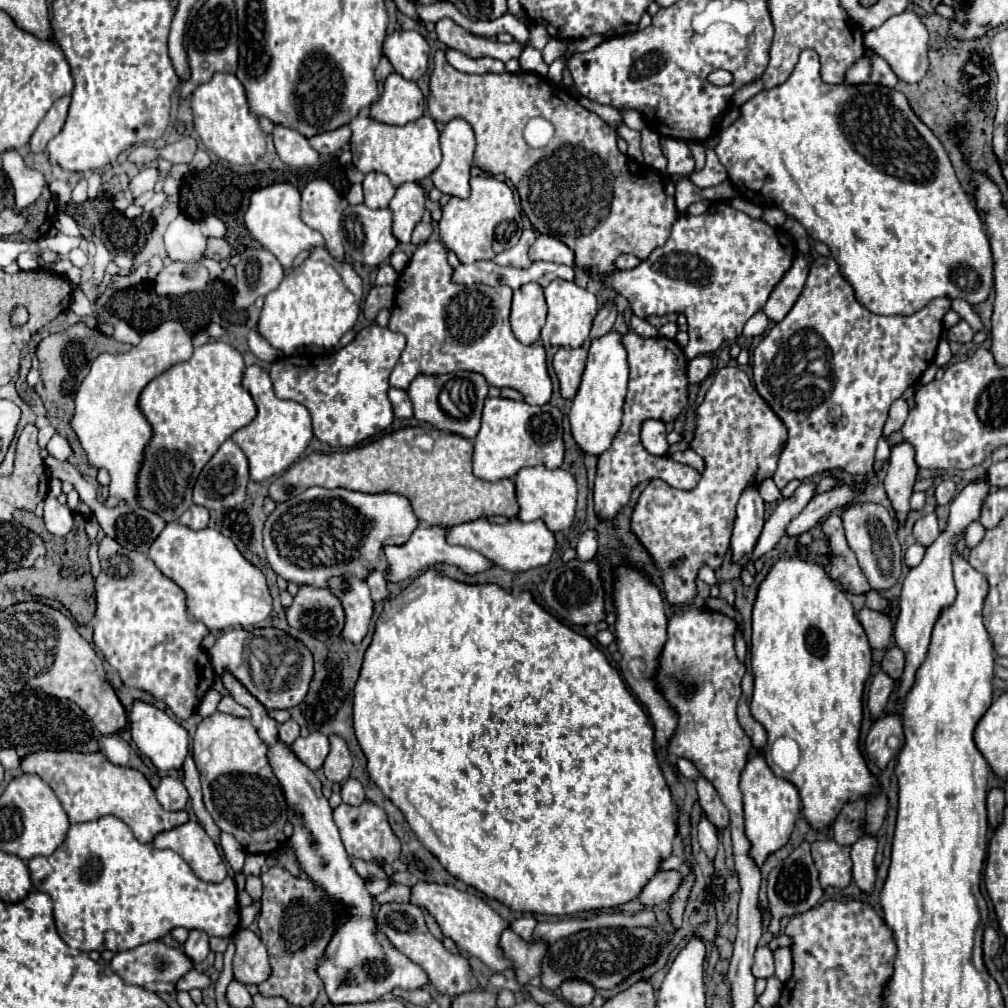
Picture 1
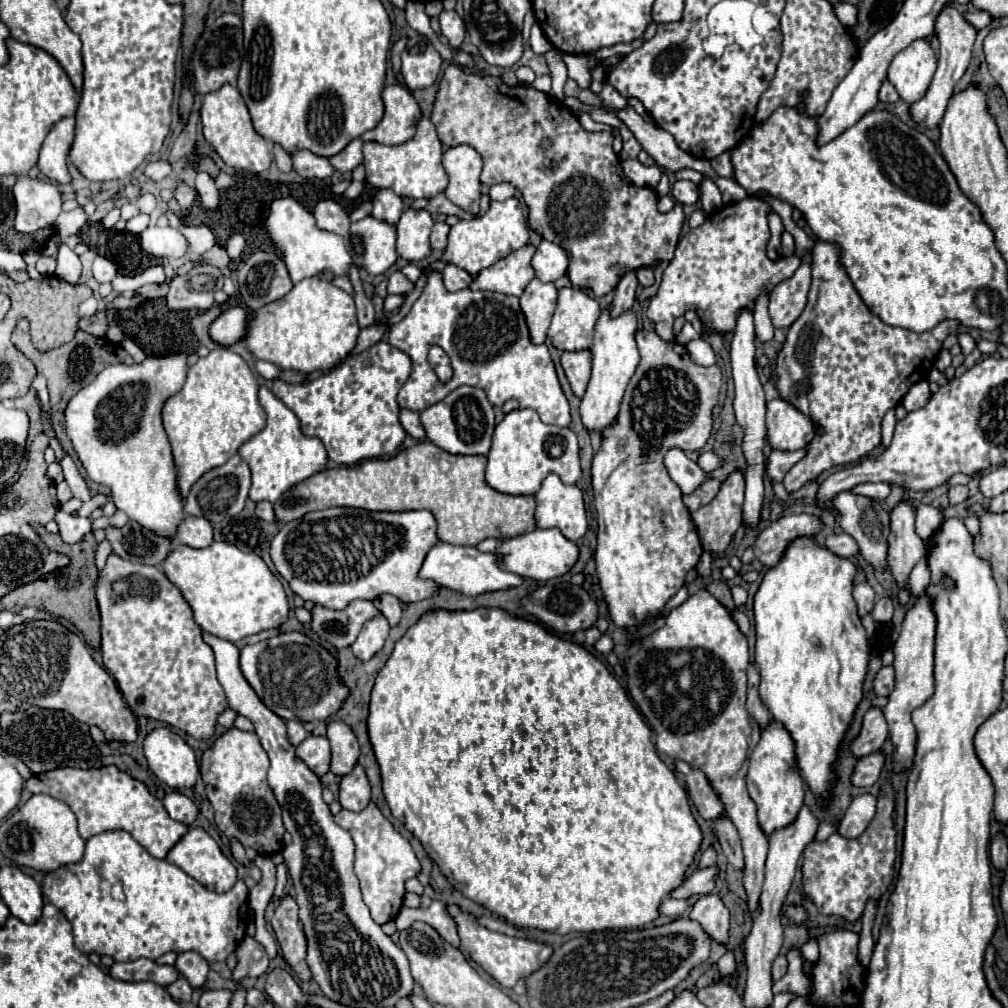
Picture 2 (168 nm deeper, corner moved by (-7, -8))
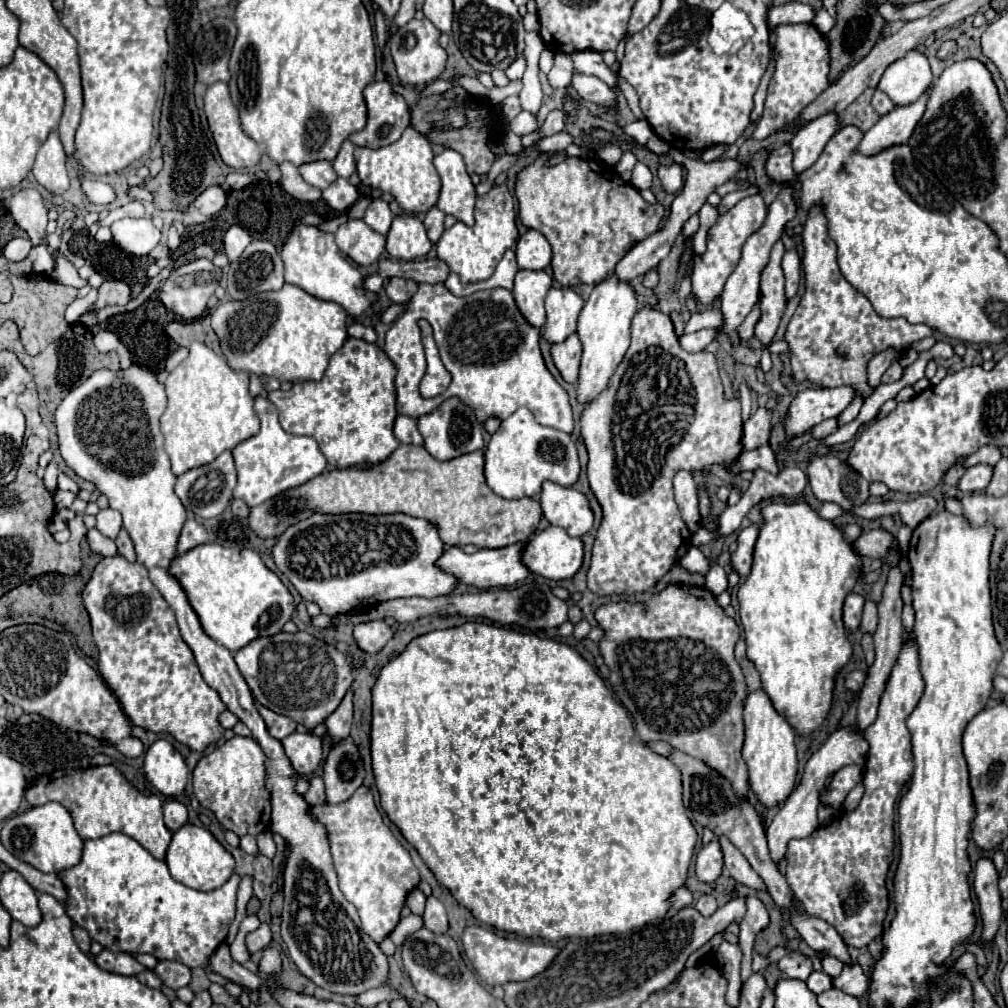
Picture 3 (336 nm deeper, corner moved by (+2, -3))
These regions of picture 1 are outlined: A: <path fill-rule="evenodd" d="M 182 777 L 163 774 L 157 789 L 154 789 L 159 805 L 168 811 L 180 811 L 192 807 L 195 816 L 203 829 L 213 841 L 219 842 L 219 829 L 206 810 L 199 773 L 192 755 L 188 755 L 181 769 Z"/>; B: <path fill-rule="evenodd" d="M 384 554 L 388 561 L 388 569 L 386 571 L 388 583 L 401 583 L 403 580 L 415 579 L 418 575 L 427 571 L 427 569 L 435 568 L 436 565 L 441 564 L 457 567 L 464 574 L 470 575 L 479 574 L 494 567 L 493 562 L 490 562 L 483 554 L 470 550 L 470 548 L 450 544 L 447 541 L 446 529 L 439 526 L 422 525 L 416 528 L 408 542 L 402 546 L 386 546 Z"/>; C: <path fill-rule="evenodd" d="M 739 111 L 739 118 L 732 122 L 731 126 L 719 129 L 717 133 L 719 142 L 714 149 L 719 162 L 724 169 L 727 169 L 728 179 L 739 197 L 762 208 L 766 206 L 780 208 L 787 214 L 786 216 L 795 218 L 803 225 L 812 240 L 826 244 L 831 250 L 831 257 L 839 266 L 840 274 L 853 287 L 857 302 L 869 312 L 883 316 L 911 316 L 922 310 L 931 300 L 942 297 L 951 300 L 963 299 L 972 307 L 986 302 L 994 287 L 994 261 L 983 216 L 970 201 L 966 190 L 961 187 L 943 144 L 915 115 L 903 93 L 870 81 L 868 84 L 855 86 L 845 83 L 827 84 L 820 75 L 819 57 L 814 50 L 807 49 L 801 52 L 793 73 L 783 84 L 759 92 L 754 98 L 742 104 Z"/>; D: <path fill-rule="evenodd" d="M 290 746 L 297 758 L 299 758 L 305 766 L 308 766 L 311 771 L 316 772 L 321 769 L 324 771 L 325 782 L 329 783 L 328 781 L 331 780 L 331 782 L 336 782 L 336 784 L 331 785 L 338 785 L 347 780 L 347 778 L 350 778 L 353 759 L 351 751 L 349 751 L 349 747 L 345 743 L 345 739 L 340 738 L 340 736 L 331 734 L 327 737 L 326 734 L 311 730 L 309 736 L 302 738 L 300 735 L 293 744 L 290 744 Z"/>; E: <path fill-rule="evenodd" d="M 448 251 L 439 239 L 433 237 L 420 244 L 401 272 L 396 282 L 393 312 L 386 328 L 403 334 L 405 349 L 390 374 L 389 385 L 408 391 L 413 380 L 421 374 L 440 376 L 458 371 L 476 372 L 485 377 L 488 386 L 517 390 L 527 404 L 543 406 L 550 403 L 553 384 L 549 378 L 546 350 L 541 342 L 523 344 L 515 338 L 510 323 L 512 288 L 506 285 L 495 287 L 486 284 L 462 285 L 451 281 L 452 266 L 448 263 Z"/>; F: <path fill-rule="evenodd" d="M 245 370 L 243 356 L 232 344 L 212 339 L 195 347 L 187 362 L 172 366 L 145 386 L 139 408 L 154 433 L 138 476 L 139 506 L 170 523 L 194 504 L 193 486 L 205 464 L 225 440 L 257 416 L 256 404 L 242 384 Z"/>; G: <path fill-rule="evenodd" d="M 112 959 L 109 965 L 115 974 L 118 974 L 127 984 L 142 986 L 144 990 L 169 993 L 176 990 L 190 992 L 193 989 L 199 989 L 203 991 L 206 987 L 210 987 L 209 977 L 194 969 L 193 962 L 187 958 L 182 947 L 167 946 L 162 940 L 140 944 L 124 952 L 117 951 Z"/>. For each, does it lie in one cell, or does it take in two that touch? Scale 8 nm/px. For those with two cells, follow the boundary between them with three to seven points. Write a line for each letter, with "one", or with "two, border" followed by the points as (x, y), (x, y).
A: two, border (181, 777), (182, 784), (188, 792), (189, 805)
B: one
C: one
D: two, border (328, 737), (329, 749), (321, 766), (322, 768)
E: one
F: one
G: two, border (193, 969), (189, 969), (175, 983), (174, 987), (176, 989)

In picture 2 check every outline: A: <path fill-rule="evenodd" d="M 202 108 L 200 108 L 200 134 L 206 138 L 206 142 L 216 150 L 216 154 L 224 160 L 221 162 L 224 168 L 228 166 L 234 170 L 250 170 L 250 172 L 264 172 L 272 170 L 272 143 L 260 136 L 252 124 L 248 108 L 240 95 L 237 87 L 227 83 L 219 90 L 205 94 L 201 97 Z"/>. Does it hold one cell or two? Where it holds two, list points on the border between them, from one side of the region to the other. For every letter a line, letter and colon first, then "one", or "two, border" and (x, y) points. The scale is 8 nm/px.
A: one

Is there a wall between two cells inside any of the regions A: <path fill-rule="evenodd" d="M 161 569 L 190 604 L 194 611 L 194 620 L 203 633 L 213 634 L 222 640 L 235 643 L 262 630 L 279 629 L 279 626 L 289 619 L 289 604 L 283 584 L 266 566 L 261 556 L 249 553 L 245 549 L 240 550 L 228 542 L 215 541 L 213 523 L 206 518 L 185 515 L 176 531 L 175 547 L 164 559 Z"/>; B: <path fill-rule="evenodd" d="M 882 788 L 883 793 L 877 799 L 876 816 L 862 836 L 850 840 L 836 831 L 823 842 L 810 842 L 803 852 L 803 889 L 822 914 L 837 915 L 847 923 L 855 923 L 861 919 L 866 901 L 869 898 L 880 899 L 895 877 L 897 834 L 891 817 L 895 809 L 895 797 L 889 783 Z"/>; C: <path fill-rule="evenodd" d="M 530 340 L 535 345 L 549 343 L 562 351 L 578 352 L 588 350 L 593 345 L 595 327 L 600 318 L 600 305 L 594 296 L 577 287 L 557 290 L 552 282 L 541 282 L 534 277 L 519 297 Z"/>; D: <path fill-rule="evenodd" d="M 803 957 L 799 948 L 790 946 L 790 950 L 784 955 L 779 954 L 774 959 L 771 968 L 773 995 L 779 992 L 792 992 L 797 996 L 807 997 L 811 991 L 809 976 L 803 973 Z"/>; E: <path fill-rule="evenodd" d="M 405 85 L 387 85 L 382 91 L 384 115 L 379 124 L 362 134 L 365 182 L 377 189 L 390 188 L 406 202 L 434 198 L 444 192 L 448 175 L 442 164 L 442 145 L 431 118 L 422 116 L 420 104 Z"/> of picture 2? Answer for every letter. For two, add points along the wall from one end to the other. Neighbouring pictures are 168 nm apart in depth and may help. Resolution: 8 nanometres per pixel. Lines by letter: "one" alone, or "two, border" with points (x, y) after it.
A: two, border (214, 540), (204, 547), (193, 547), (186, 543), (175, 545)
B: one
C: two, border (557, 290), (556, 304), (546, 333), (547, 338)
D: two, border (785, 955), (787, 961), (786, 970), (778, 979), (773, 981)
E: two, border (422, 116), (415, 124), (415, 133), (402, 143), (363, 141)

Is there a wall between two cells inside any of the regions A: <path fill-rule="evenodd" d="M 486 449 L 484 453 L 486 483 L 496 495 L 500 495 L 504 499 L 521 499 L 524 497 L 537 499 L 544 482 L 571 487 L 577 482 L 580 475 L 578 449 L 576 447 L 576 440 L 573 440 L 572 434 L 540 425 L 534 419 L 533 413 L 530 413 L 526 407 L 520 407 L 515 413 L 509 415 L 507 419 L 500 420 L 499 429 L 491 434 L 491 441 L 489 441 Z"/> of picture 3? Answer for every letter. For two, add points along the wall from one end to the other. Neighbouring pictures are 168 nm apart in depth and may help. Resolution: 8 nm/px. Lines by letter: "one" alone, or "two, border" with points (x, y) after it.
A: one

